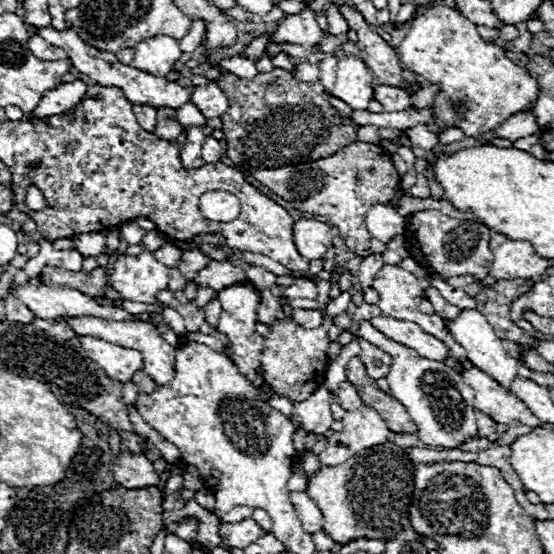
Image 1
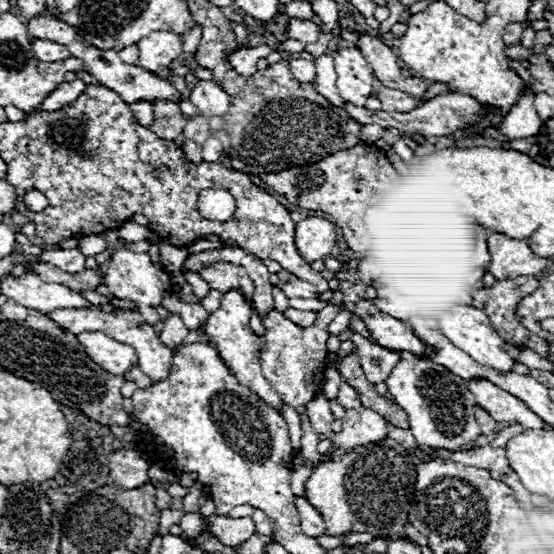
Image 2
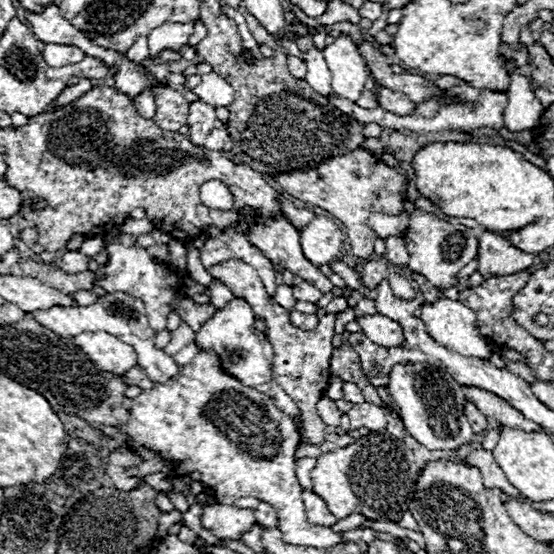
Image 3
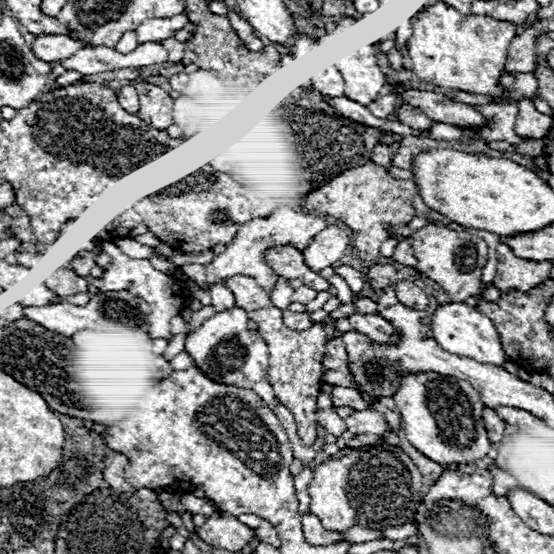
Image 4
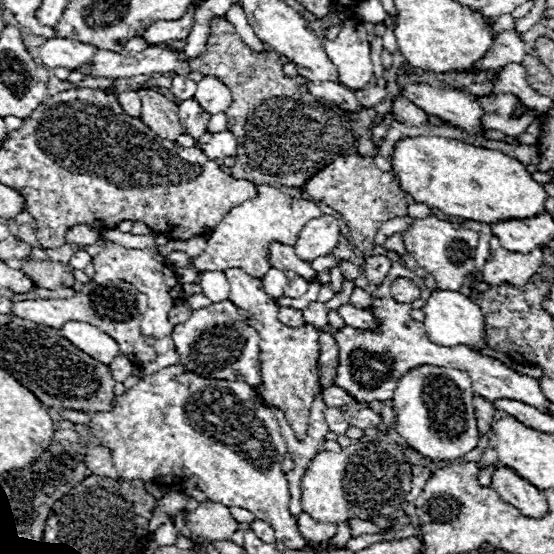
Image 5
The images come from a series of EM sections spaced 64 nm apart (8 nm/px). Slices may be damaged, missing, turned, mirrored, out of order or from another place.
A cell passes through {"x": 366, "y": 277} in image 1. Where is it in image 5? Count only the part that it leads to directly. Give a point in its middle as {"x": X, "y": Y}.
{"x": 376, "y": 268}

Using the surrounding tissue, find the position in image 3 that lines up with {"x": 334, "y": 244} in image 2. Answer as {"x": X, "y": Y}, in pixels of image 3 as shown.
{"x": 338, "y": 248}

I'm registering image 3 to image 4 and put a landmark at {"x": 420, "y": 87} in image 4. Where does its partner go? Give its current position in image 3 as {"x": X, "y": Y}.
{"x": 405, "y": 74}

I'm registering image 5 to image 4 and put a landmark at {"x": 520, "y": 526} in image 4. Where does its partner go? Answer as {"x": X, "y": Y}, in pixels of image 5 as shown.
{"x": 511, "y": 515}

